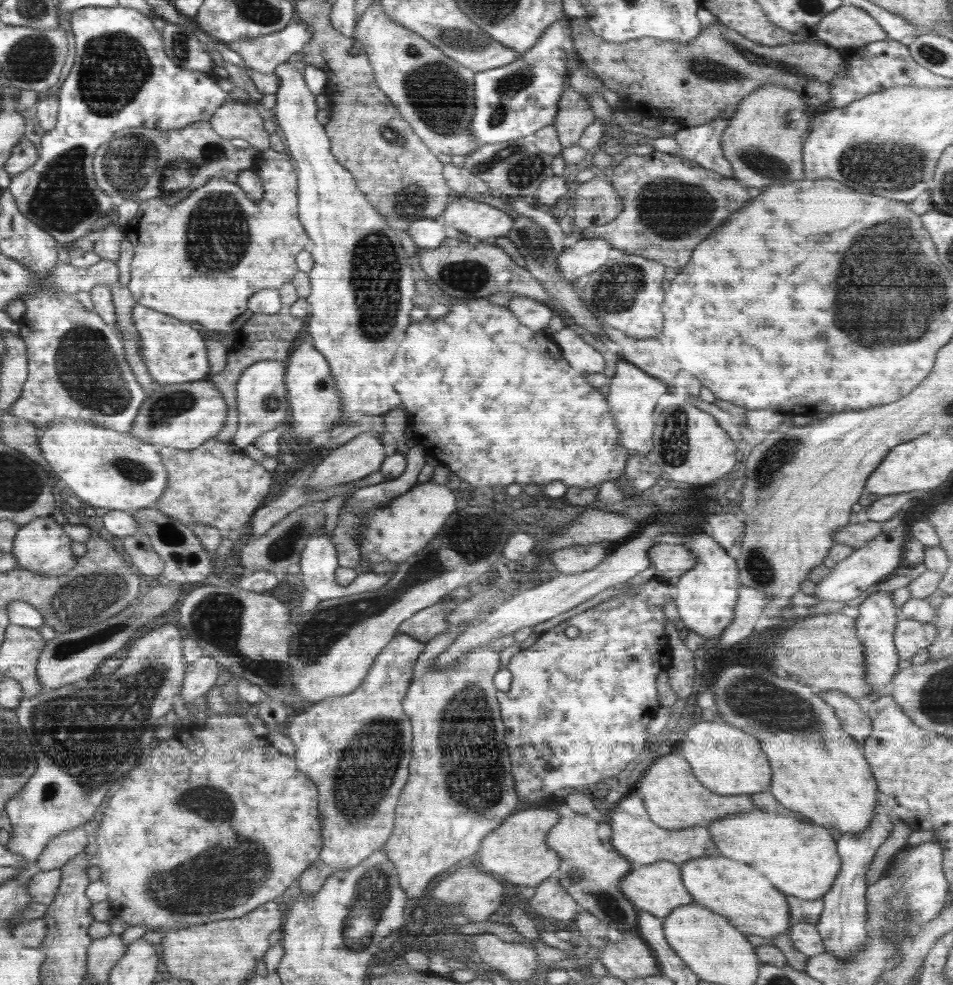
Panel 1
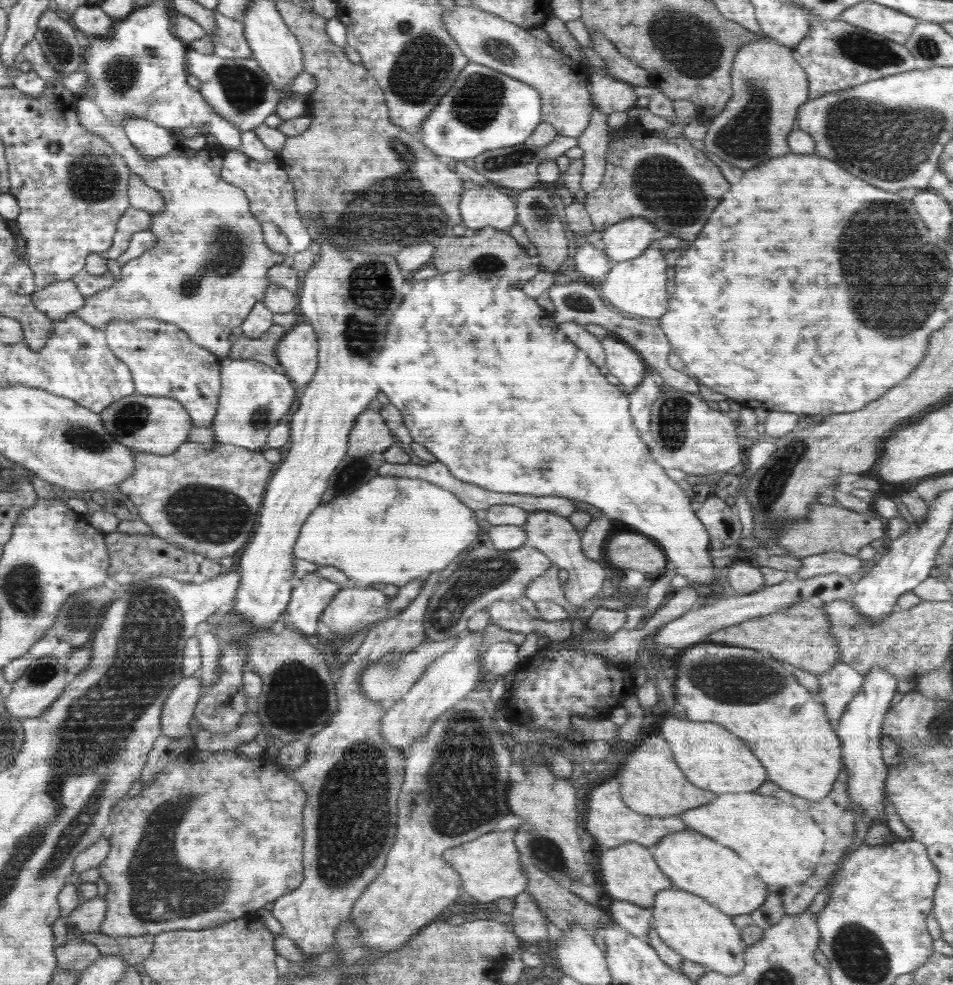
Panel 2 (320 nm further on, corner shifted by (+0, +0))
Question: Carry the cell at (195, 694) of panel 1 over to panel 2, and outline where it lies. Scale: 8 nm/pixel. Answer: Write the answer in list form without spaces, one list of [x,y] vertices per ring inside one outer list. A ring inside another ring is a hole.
[[[188,676],[172,690],[166,710],[162,710],[162,735],[182,739],[190,734],[190,720],[199,699],[201,680]]]

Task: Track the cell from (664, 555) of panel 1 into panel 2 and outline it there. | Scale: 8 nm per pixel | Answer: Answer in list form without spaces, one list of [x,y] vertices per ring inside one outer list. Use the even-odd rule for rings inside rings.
[[[613,532],[606,546],[606,558],[612,568],[660,572],[660,575],[670,565],[661,547],[651,537],[637,532]]]

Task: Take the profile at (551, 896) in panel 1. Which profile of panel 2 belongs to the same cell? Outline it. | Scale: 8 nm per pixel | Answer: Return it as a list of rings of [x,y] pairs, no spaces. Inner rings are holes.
[[[526,892],[514,898],[514,908],[510,912],[510,927],[514,934],[527,945],[547,942],[547,918],[541,913],[533,898]]]

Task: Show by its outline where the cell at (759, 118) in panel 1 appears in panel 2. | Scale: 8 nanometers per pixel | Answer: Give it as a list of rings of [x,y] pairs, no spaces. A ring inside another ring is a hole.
[[[765,35],[738,49],[731,70],[731,89],[733,93],[725,104],[724,110],[708,123],[706,137],[700,146],[731,166],[748,170],[770,160],[770,157],[782,156],[791,152],[786,139],[796,128],[797,110],[809,99],[808,77],[804,69],[794,58],[793,49],[778,43]]]

